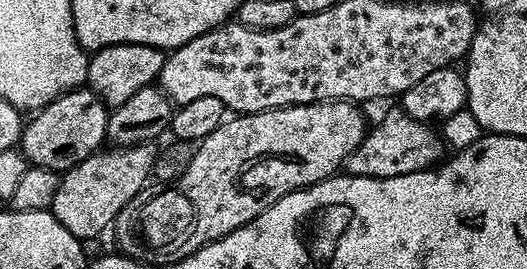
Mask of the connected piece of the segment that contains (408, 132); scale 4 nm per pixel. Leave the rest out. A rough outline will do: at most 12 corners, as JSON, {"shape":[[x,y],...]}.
{"shape":[[392,109],[342,169],[393,177],[433,168],[442,138]]}

